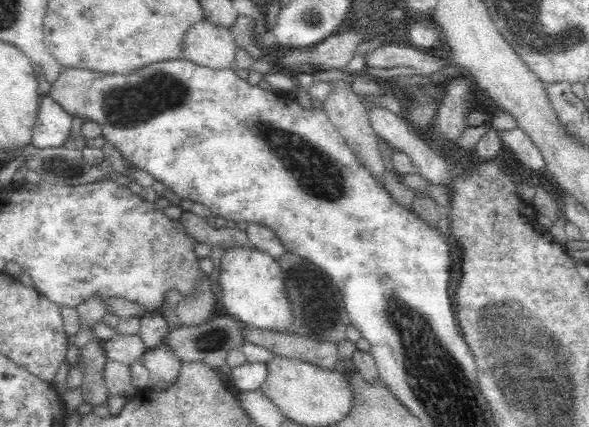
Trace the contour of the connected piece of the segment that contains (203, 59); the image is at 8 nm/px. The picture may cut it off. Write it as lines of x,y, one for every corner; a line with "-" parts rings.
205,18
194,22
178,40
181,57
214,67
235,66
235,48
231,29

